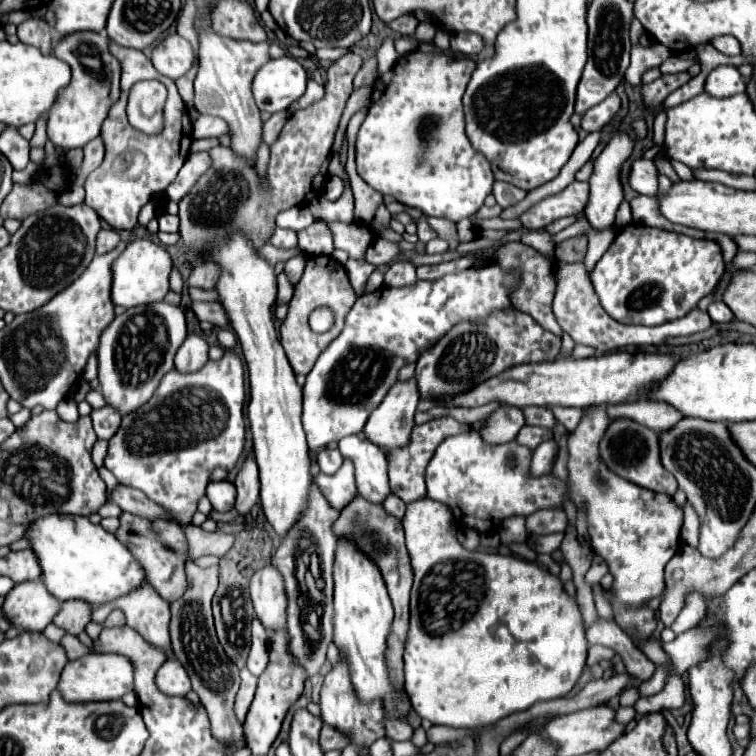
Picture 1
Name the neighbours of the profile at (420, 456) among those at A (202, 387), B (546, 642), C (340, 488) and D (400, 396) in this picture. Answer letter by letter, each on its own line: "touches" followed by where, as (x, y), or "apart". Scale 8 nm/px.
A: apart
B: touches (416, 499)
C: apart
D: touches (403, 445)

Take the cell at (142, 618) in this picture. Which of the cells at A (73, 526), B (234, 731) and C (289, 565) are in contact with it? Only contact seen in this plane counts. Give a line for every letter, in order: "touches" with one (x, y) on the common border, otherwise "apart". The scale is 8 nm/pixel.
A: touches (120, 597)
B: touches (168, 628)
C: apart

